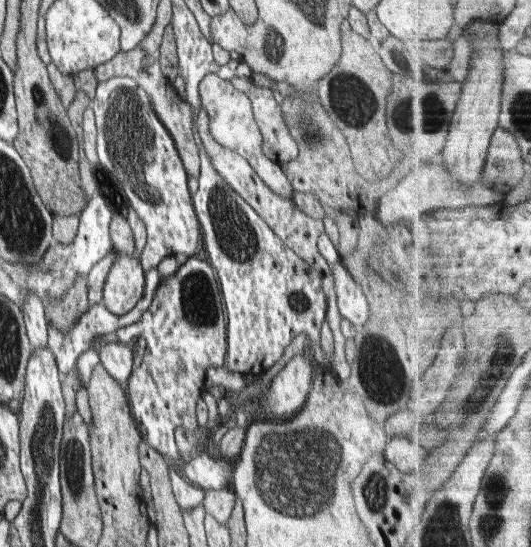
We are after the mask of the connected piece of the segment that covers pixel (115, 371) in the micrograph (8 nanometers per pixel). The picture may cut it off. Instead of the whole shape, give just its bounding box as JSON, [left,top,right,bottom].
[98,342,136,384]

